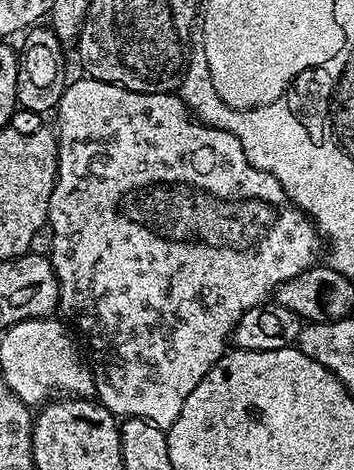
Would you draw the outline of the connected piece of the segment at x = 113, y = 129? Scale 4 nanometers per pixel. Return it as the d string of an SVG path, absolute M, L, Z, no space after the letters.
M79 79L65 87L54 112L56 185L50 194L47 227L52 228L50 259L60 287L58 308L61 313L65 312L63 315L70 321L82 344L84 339L86 360L96 383L99 403L110 409L117 418L142 418L167 430L174 426L178 414L182 414L182 406L186 398L190 398L190 390L194 390L194 386L198 386L207 372L226 355L226 341L231 337L232 327L238 318L242 318L246 310L261 307L282 282L313 267L317 263L316 251L320 244L322 248L322 236L315 224L289 199L284 187L271 174L258 170L250 163L238 137L197 120L187 103L179 100L179 95L171 92L135 92L101 80Z

